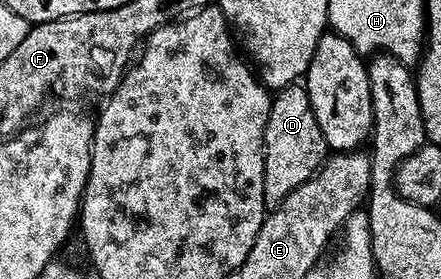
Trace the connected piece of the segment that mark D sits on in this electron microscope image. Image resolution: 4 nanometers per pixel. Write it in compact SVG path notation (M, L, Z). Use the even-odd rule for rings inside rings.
M295 83L286 85L273 94L268 111L268 123L264 127L264 199L273 207L296 191L316 172L328 156L328 146L316 123L316 111L308 99L305 88Z

